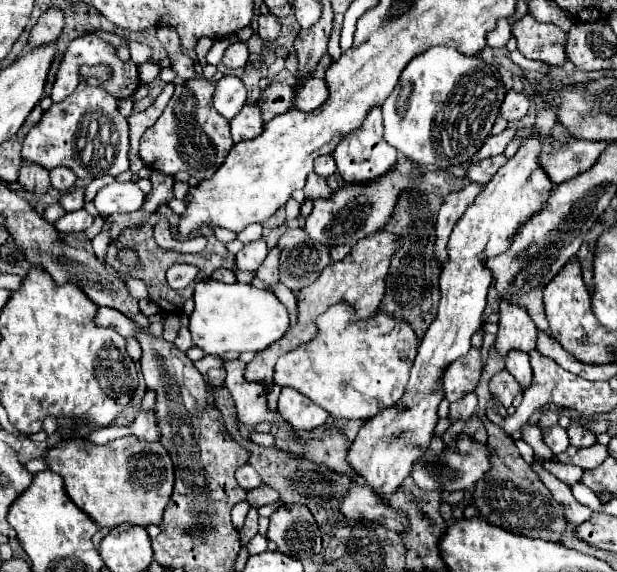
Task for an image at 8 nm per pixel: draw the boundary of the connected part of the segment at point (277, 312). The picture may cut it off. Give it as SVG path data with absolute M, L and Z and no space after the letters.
M214 279L196 283L194 291L194 311L190 315L190 333L196 347L210 355L224 351L262 351L274 341L278 341L290 327L290 315L280 299L266 291L256 289L250 283L226 285Z

